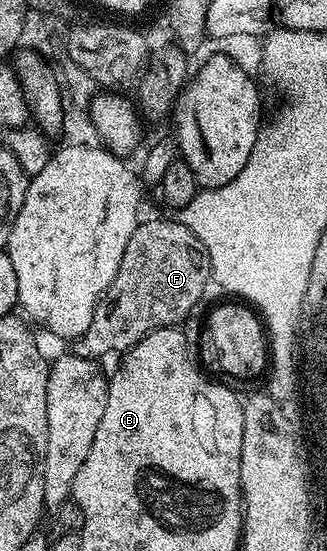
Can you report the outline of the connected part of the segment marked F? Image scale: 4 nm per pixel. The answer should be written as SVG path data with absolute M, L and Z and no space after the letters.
M155 219L138 222L131 233L122 262L112 280L111 287L96 305L91 324L81 337L71 345L71 351L79 358L102 359L109 353L122 354L137 345L151 331L180 326L202 299L207 283L210 284L212 269L203 243L179 219Z

